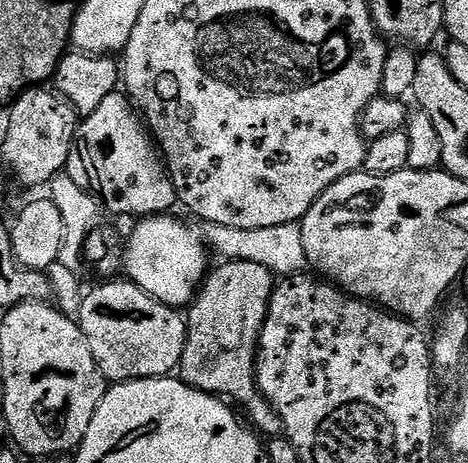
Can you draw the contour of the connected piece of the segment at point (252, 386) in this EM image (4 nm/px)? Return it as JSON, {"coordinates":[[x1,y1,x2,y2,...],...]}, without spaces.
{"coordinates":[[224,261,219,265,223,266,217,267,216,270,214,267,214,270,207,276,186,315,187,343,179,361,178,377,195,390,214,394,224,400,230,400,232,403,240,402,251,413,256,431,262,432,264,435,267,433,267,436,278,435,283,429,283,421,279,419,279,413,260,394,259,384,255,380,259,333,263,330,263,321,266,320,269,312,271,293,277,285,276,275,271,274,269,268,261,268,261,264]]}

